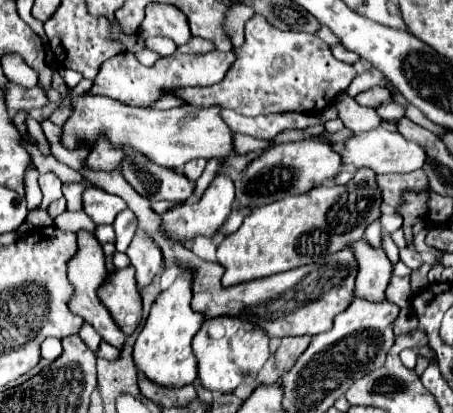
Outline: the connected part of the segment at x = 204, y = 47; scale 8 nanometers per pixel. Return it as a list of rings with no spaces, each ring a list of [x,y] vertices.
[[[191,37],[185,45],[179,45],[177,47],[181,53],[203,53],[203,51],[211,51],[215,49],[215,43],[209,41],[209,39],[203,39],[203,37]]]

